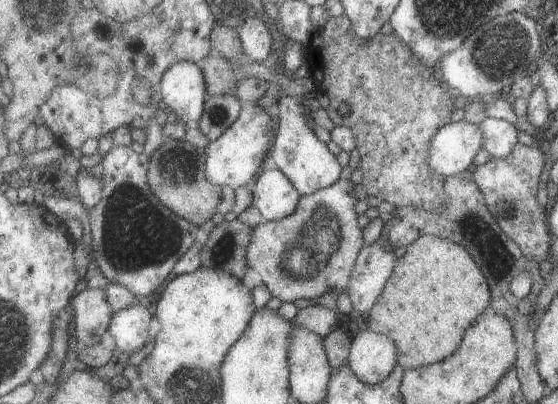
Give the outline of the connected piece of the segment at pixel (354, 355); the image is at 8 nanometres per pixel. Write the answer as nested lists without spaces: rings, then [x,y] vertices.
[[[363,325],[357,330],[350,351],[350,366],[369,385],[385,382],[398,363],[398,345],[386,335]]]

